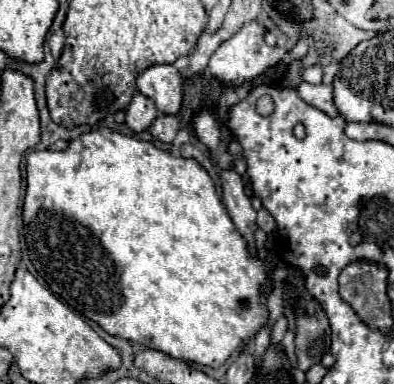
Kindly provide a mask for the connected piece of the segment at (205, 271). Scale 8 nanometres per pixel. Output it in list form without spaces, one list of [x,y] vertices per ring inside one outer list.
[[[99,128],[95,132],[81,134],[77,140],[71,140],[69,148],[63,152],[33,150],[27,156],[27,194],[23,204],[23,224],[29,258],[47,282],[49,290],[81,316],[97,322],[111,336],[137,342],[145,348],[159,350],[183,362],[219,368],[227,362],[233,352],[243,348],[265,324],[269,324],[267,294],[271,292],[271,282],[267,274],[267,262],[259,254],[247,250],[247,240],[239,234],[233,220],[229,218],[209,174],[195,160],[173,156],[165,150],[155,148],[151,142],[135,140],[131,136]]]

